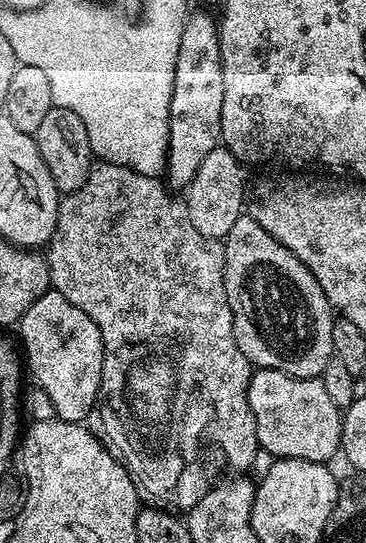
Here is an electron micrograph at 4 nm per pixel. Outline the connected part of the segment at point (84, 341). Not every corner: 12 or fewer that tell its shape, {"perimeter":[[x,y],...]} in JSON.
{"perimeter":[[50,289],[19,320],[32,382],[84,424],[103,373],[95,321]]}

